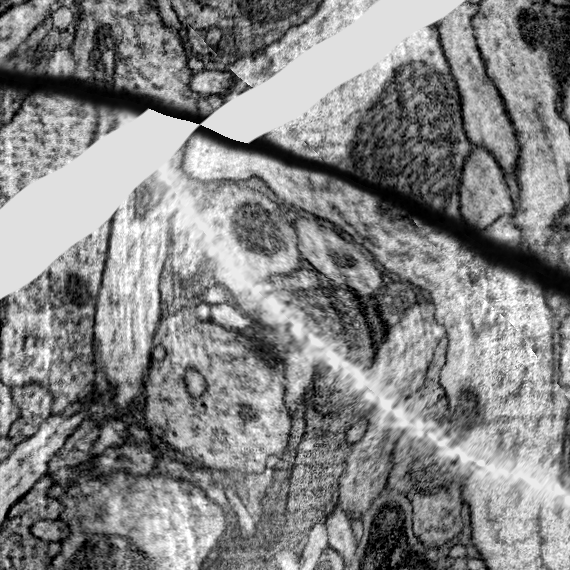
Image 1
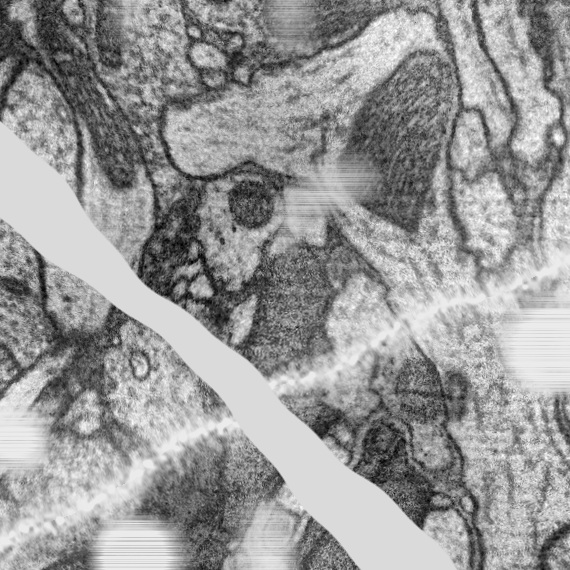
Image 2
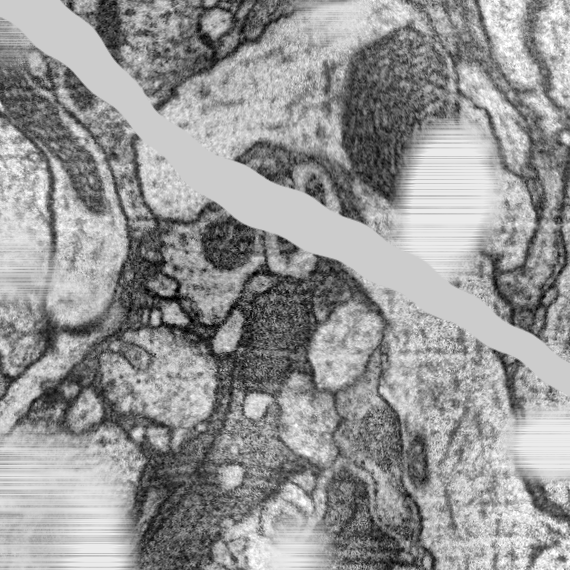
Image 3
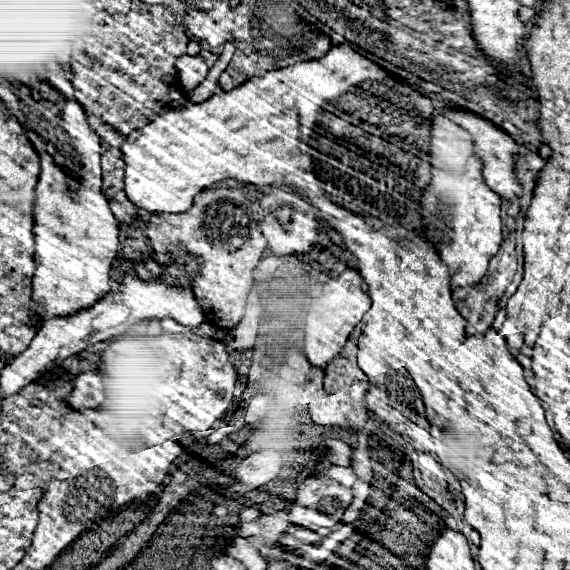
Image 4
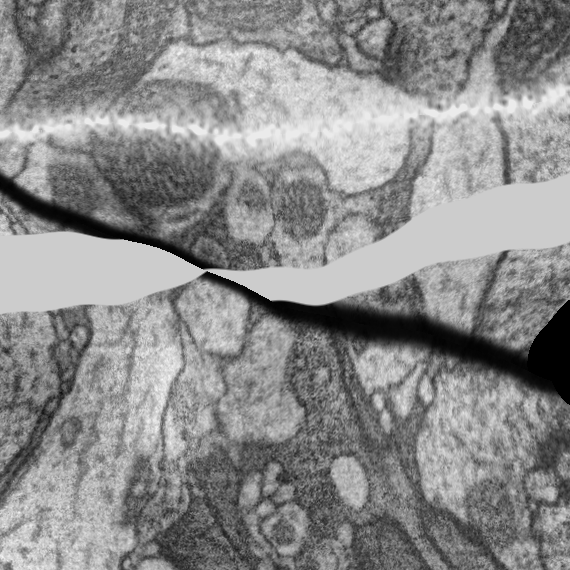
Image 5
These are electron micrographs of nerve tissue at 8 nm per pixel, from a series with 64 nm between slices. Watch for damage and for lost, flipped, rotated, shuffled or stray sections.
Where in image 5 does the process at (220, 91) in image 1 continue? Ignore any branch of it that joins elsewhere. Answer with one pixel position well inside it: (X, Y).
(374, 37)

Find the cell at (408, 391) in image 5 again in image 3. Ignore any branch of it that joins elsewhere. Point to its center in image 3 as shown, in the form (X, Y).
(158, 437)

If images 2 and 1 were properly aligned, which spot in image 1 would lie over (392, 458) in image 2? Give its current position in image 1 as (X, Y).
(394, 535)

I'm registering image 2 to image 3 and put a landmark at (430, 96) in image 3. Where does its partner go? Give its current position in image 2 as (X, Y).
(428, 114)

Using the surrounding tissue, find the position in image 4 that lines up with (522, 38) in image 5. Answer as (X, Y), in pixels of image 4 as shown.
(38, 83)

